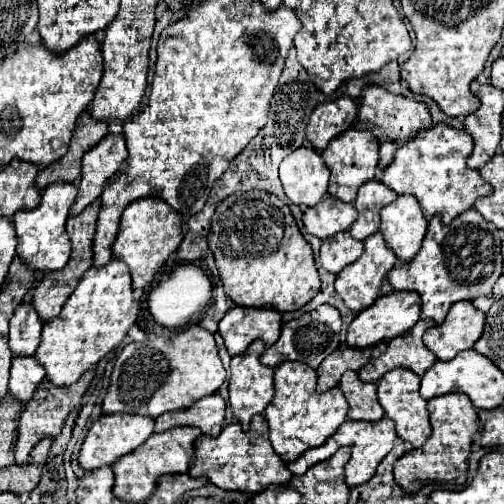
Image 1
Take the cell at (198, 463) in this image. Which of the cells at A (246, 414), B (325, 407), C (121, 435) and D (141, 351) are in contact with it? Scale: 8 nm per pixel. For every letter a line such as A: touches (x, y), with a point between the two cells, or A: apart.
A: touches (250, 422)
B: touches (270, 440)
C: apart
D: apart

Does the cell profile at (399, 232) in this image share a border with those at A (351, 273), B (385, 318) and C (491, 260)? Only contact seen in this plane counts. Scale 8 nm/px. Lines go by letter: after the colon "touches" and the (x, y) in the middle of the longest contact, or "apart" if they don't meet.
A: touches (388, 245)
B: apart
C: touches (419, 247)

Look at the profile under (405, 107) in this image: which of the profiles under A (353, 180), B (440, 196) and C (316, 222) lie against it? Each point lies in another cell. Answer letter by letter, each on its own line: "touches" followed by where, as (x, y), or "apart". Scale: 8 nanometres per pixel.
A: touches (374, 137)
B: touches (404, 144)
C: apart

